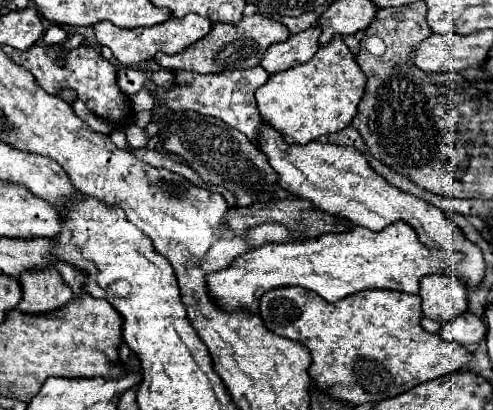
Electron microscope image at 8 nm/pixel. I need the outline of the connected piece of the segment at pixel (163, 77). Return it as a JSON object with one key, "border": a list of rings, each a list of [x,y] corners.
{"border":[[[160,69],[160,71],[150,73],[150,79],[152,79],[158,87],[168,87],[168,85],[172,85],[172,77],[174,77],[174,73],[168,71],[168,69]]]}

